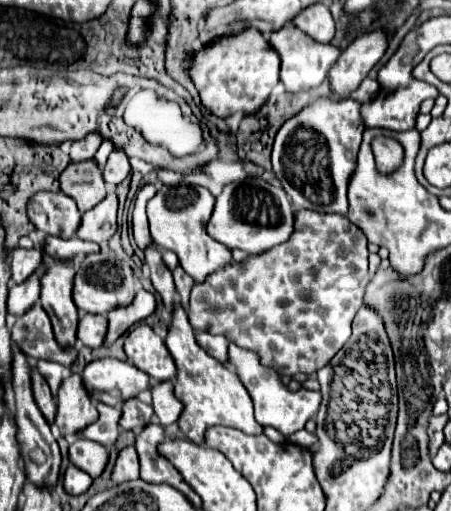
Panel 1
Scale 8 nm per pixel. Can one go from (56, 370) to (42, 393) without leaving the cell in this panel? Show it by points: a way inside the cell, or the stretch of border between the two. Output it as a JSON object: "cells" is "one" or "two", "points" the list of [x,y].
{"cells":"two","points":[[33,366],[37,368],[39,374],[47,381],[53,396],[56,396]]}

